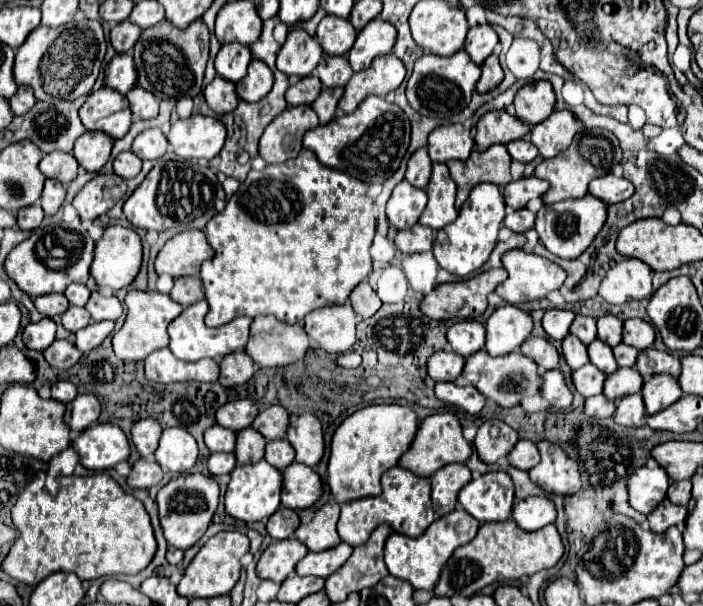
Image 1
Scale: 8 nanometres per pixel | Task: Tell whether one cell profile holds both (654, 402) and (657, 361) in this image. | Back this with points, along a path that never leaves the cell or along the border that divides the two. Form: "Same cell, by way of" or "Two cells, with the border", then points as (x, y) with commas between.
Two cells, with the border (643, 380), (648, 380), (651, 376), (653, 376), (653, 374), (670, 374), (671, 376), (674, 376), (676, 379), (678, 379)

